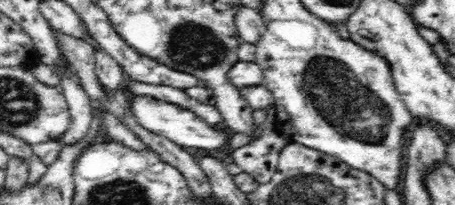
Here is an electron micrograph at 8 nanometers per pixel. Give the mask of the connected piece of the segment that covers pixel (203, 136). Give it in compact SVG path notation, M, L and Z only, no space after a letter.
M132 95L131 110L133 110L133 114L135 114L135 118L137 118L137 122L141 124L141 127L166 137L177 143L177 145L180 145L180 147L209 151L225 147L229 143L231 131L207 125L193 111L183 109L179 105L171 105L171 103L165 103L165 101L157 101L157 99L151 99L147 95Z

